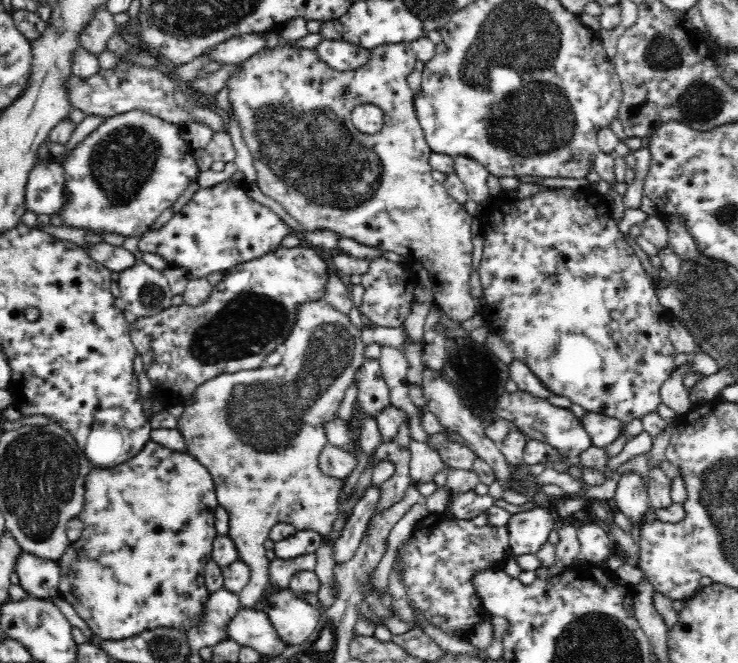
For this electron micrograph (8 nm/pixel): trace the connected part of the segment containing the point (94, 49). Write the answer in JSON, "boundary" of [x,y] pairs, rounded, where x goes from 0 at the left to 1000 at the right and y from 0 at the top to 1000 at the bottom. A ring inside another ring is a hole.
{"boundary":[[[136,6],[127,12],[122,33],[106,48],[106,62],[119,78],[136,81],[144,75],[146,57],[160,48],[161,39],[152,29],[152,20],[145,14],[144,6]]]}

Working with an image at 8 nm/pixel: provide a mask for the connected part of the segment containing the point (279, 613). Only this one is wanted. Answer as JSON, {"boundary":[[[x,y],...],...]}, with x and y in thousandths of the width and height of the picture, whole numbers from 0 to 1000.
{"boundary":[[[393,887],[379,888],[358,908],[359,926],[390,976],[419,964],[435,932],[428,916],[402,902],[396,891]]]}

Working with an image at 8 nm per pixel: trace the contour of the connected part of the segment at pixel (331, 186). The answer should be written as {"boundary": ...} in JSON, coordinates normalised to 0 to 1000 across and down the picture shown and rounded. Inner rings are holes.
{"boundary":[[[534,65],[518,66],[503,74],[503,81],[499,84],[499,94],[493,94],[488,103],[480,107],[458,107],[444,100],[439,92],[431,89],[425,74],[411,74],[404,71],[360,71],[350,81],[344,81],[336,90],[332,90],[314,110],[309,119],[308,130],[312,133],[310,154],[317,161],[317,172],[322,178],[322,187],[327,193],[331,214],[336,219],[340,228],[344,250],[350,258],[350,282],[358,294],[371,300],[382,309],[396,329],[400,329],[407,339],[419,350],[436,347],[447,347],[458,351],[461,357],[473,357],[482,362],[488,368],[509,373],[523,380],[534,380],[537,383],[550,383],[557,389],[557,394],[569,395],[576,406],[583,412],[585,440],[589,451],[589,459],[599,463],[602,475],[619,487],[631,484],[645,472],[650,471],[642,459],[642,449],[637,442],[637,413],[640,410],[640,347],[642,326],[637,326],[627,311],[618,306],[615,299],[611,299],[600,278],[595,278],[585,268],[585,258],[581,244],[584,226],[575,210],[572,192],[561,170],[561,140],[553,130],[550,115],[561,106],[561,94],[565,84],[557,74],[556,65]],[[489,157],[507,157],[518,164],[520,172],[520,186],[518,196],[509,202],[493,202],[488,199],[477,184],[476,169],[482,160]]]}

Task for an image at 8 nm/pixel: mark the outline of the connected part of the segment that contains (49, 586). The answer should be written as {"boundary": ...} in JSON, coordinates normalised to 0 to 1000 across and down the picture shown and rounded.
{"boundary":[[[31,833],[20,854],[27,882],[50,902],[65,902],[80,897],[83,860],[79,849],[57,843]]]}

